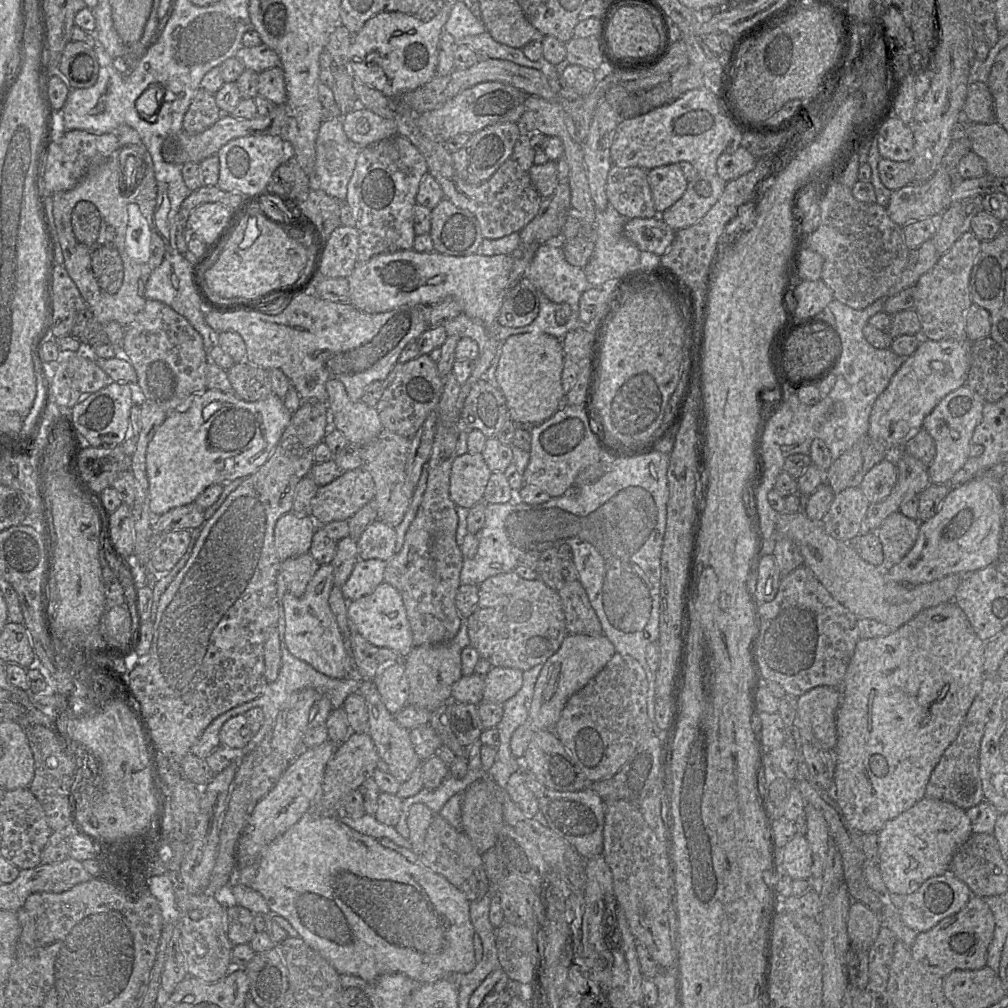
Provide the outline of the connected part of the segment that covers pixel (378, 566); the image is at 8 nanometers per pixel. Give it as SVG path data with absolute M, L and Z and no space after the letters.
M358 560L348 580L341 587L344 598L350 602L371 594L384 582L385 561Z

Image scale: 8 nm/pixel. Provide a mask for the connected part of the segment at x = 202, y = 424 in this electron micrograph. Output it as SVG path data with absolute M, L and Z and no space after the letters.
M205 389L204 391L193 396L188 403L181 409L168 416L164 422L156 430L153 438L148 443L146 451L146 475L149 483L149 509L154 517L160 516L172 508L193 503L196 498L210 485L227 484L235 479L244 479L254 474L269 458L277 443L279 442L284 430L289 425L292 414L284 405L284 399L279 398L275 394L271 394L267 398L255 402L247 402L240 399L232 393L222 392L216 389Z

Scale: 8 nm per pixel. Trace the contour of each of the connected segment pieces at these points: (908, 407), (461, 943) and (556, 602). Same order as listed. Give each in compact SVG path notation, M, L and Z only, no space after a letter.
M921 338L916 351L906 358L888 387L876 399L867 435L902 448L914 432L923 428L925 417L934 407L947 394L966 384L971 364L971 344L969 340L934 341Z
M305 813L295 825L277 837L263 851L257 861L257 874L251 887L262 895L271 913L285 918L297 931L298 936L327 960L340 975L353 975L365 981L373 981L387 973L402 973L419 984L424 984L452 975L466 974L476 966L470 901L465 894L445 877L421 864L420 856L419 862L410 862L400 853L382 846L377 839L341 823L336 817L320 817L314 813Z
M515 572L498 574L482 582L476 609L466 621L470 646L478 651L480 658L486 659L492 667L513 668L522 672L544 665L569 634L558 590L551 589L541 580L523 579Z

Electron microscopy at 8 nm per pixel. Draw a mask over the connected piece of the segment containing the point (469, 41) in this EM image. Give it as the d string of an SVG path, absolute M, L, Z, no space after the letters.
M488 31L475 36L467 36L461 41L461 44L470 47L479 59L507 60L520 66L542 71L541 61L531 61L524 55L522 49L496 42Z

